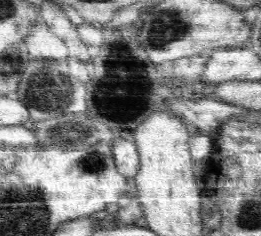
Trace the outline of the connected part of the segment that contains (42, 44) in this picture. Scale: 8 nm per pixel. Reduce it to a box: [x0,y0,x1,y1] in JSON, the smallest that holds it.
[26,24,66,58]

